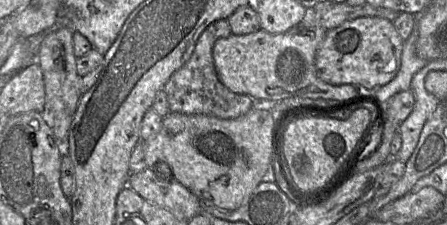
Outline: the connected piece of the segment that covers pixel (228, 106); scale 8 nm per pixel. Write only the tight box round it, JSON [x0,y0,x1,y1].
[164,20,253,119]

